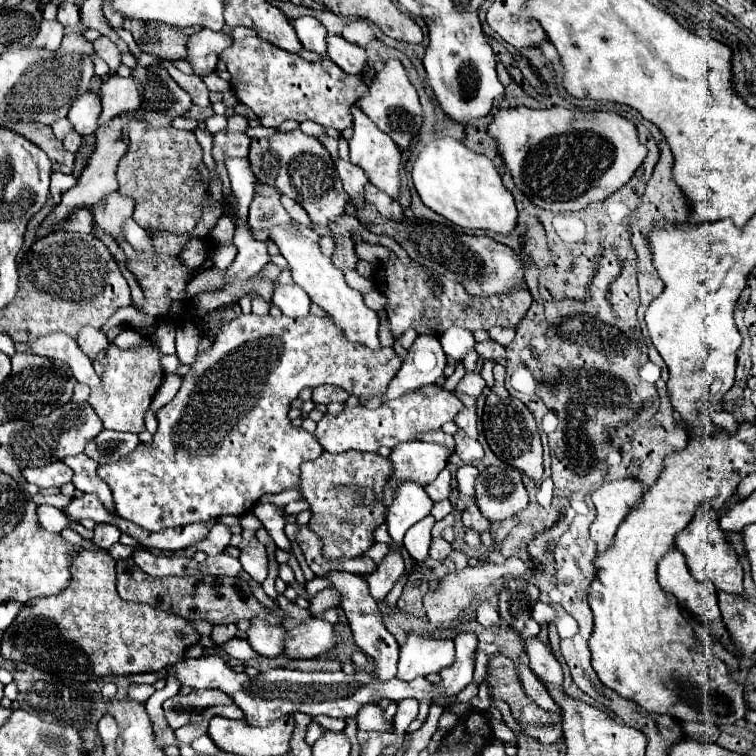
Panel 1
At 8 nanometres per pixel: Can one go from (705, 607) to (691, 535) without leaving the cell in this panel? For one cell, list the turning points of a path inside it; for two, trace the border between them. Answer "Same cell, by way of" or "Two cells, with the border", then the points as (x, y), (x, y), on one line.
Two cells, with the border (676, 548), (685, 554), (686, 562), (689, 571), (691, 572), (691, 575), (693, 575), (693, 577), (697, 581), (711, 580), (718, 590)

